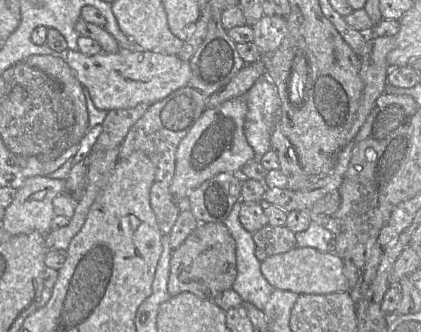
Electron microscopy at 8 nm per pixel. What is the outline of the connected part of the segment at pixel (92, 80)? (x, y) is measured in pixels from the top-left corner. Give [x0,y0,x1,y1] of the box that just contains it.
[65,49,191,111]

